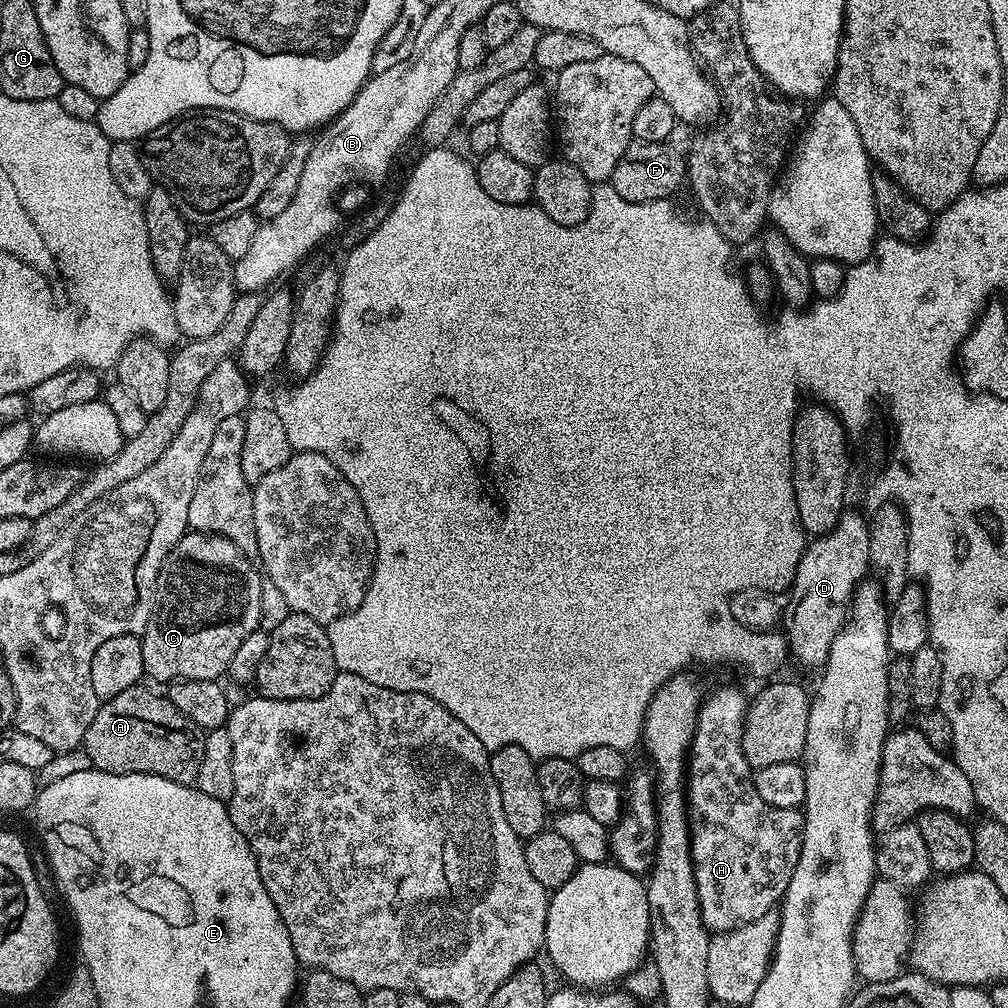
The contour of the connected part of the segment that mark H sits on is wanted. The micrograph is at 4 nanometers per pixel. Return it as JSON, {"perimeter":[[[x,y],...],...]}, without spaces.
{"perimeter":[[[720,688],[712,697],[705,699],[700,706],[700,717],[696,723],[695,736],[689,748],[689,762],[686,766],[688,779],[686,788],[691,807],[700,814],[700,828],[693,835],[692,842],[692,863],[696,865],[696,889],[698,890],[698,902],[700,903],[700,913],[704,918],[704,924],[709,933],[719,934],[721,932],[732,932],[744,924],[754,922],[758,918],[769,915],[773,911],[772,907],[779,905],[784,899],[784,892],[790,886],[790,878],[798,866],[798,858],[802,850],[804,841],[804,813],[794,808],[780,808],[770,806],[763,801],[756,786],[755,773],[752,765],[745,756],[742,748],[742,734],[744,733],[745,714],[747,712],[748,698],[736,688]]]}

